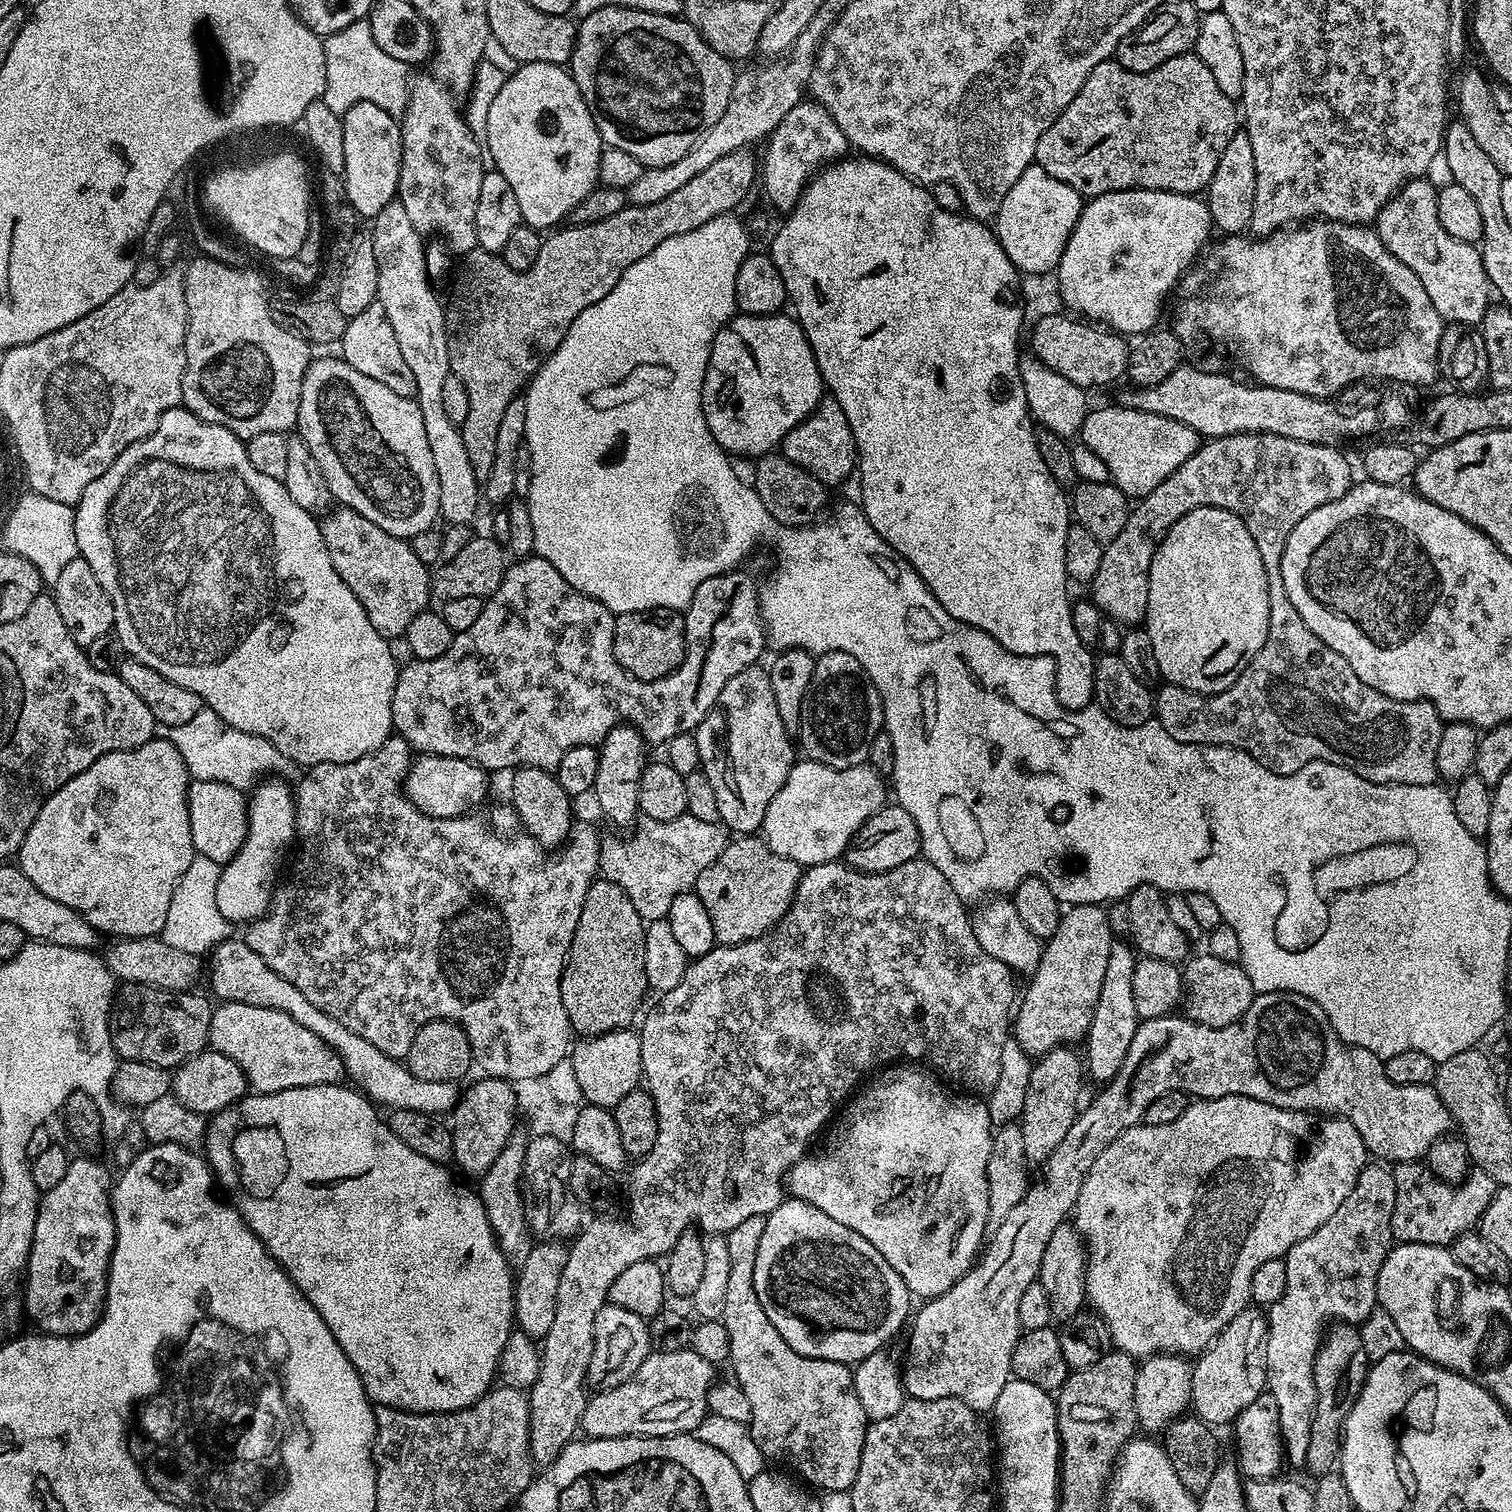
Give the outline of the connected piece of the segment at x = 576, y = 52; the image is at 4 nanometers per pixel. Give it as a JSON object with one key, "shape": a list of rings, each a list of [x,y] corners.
{"shape":[[[606,6],[583,17],[576,30],[570,71],[594,118],[601,141],[607,147],[634,154],[645,168],[665,168],[670,162],[678,162],[722,118],[738,72],[732,69],[733,61],[719,56],[689,20],[663,16],[649,9],[647,12],[646,8]]]}

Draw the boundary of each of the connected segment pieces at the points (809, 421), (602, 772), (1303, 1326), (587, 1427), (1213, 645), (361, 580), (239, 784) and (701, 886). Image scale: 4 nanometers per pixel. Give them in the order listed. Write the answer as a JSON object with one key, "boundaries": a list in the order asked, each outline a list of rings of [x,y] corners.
{"boundaries":[[[[830,394],[821,399],[820,405],[780,443],[779,451],[790,462],[802,466],[802,470],[818,478],[826,486],[840,484],[848,475],[858,468],[858,453],[854,434],[850,430],[850,422],[846,422],[846,414],[842,406]]],[[[619,724],[610,734],[606,734],[604,743],[599,745],[598,778],[594,789],[596,804],[600,812],[612,824],[617,824],[620,830],[628,830],[637,823],[640,803],[638,802],[638,786],[642,778],[642,770],[646,763],[644,757],[646,741],[640,737],[640,731],[631,724]]],[[[1372,1162],[1365,1166],[1358,1174],[1358,1178],[1354,1182],[1354,1186],[1350,1190],[1350,1194],[1346,1194],[1346,1202],[1342,1202],[1342,1206],[1338,1206],[1338,1210],[1334,1210],[1334,1214],[1330,1214],[1330,1218],[1326,1218],[1326,1222],[1322,1226],[1318,1226],[1318,1230],[1314,1230],[1314,1234],[1310,1234],[1310,1238],[1302,1238],[1302,1242],[1298,1242],[1289,1252],[1283,1256],[1284,1265],[1286,1266],[1286,1294],[1282,1294],[1282,1298],[1278,1298],[1278,1302],[1274,1302],[1267,1309],[1268,1317],[1268,1337],[1264,1343],[1264,1369],[1266,1370],[1267,1392],[1272,1395],[1274,1402],[1278,1402],[1278,1420],[1280,1422],[1280,1437],[1284,1443],[1284,1458],[1289,1465],[1293,1464],[1298,1470],[1304,1468],[1306,1462],[1306,1449],[1310,1446],[1310,1426],[1314,1422],[1314,1410],[1316,1409],[1316,1383],[1314,1382],[1314,1362],[1316,1361],[1316,1351],[1320,1349],[1321,1339],[1326,1329],[1333,1322],[1341,1324],[1355,1324],[1357,1326],[1364,1323],[1364,1319],[1378,1307],[1376,1302],[1376,1287],[1378,1286],[1378,1270],[1382,1270],[1382,1262],[1386,1258],[1388,1249],[1393,1247],[1392,1238],[1392,1219],[1394,1218],[1394,1178],[1392,1177],[1392,1168],[1385,1166],[1380,1162]]],[[[691,1347],[677,1352],[657,1352],[652,1350],[632,1377],[620,1385],[597,1391],[591,1397],[582,1414],[580,1432],[593,1440],[622,1438],[623,1436],[678,1436],[695,1433],[696,1428],[704,1421],[708,1411],[708,1392],[717,1383],[717,1365],[706,1362]]],[[[1202,506],[1170,526],[1150,562],[1150,594],[1144,620],[1161,677],[1177,684],[1180,687],[1177,689],[1185,693],[1215,696],[1229,688],[1242,670],[1250,666],[1268,637],[1270,594],[1262,554],[1258,554],[1258,546],[1238,514],[1225,508]]],[[[343,506],[333,507],[328,514],[328,517],[320,520],[320,529],[330,562],[334,562],[334,570],[338,570],[338,578],[342,578],[342,582],[354,590],[354,598],[362,602],[362,610],[366,610],[366,618],[370,618],[370,626],[374,626],[378,634],[382,634],[387,641],[404,635],[406,626],[410,626],[410,622],[429,607],[430,568],[414,556],[409,541],[386,534],[386,530],[382,530],[382,526],[374,526],[370,518],[362,518],[362,514]]],[[[206,707],[200,708],[190,722],[182,722],[182,726],[161,727],[158,736],[159,739],[169,740],[178,754],[182,754],[182,762],[192,780],[226,782],[226,786],[248,790],[261,778],[295,777],[298,772],[296,763],[286,758],[282,750],[266,742],[266,738],[258,738],[258,734],[246,734],[246,730],[234,730],[234,726],[222,722],[214,710]]],[[[756,834],[733,839],[722,854],[696,879],[695,893],[710,914],[717,945],[741,944],[770,931],[792,905],[802,875],[801,865],[774,854]]]]}

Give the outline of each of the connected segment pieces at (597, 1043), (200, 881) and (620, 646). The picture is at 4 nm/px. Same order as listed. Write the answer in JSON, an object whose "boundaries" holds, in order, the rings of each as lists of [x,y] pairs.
{"boundaries":[[[[618,1028],[601,1036],[580,1038],[571,1045],[570,1059],[578,1077],[578,1086],[582,1086],[584,1100],[593,1108],[615,1108],[626,1094],[641,1087],[642,1046],[640,1037],[628,1028]]],[[[193,855],[190,866],[186,866],[186,874],[182,874],[174,886],[170,910],[166,910],[166,926],[159,934],[159,939],[164,940],[166,946],[174,946],[175,949],[200,956],[217,948],[223,940],[233,935],[234,925],[222,918],[222,910],[218,910],[216,901],[220,869],[221,865],[210,862],[210,858]]],[[[650,608],[646,612],[621,612],[614,626],[614,654],[628,673],[639,680],[657,680],[684,661],[684,618],[674,608]]]]}

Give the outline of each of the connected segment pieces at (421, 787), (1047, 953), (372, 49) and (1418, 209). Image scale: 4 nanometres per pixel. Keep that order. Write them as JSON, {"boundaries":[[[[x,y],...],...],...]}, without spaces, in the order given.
{"boundaries":[[[[417,755],[408,772],[404,776],[402,785],[403,795],[422,814],[434,818],[454,818],[471,813],[475,804],[484,800],[488,792],[489,773],[469,760],[450,758],[449,756]]],[[[1073,904],[1061,915],[1058,930],[1044,944],[1044,953],[1038,962],[1035,972],[1031,975],[1028,989],[1023,989],[1022,999],[1019,1001],[1018,1007],[1014,1012],[1014,1039],[1022,1046],[1022,1050],[1026,1050],[1026,1054],[1033,1058],[1039,1058],[1051,1048],[1062,1048],[1065,1046],[1076,1046],[1087,1037],[1088,1027],[1092,1025],[1092,1015],[1094,1014],[1094,1006],[1098,1006],[1098,994],[1102,994],[1102,978],[1106,974],[1106,961],[1110,959],[1110,946],[1114,942],[1112,928],[1108,924],[1108,913],[1099,904]]],[[[367,19],[351,23],[343,30],[325,37],[323,41],[326,54],[326,86],[322,99],[326,106],[342,116],[351,106],[360,102],[372,102],[391,116],[403,116],[408,104],[410,66],[391,58],[390,54],[386,54],[374,42]]],[[[1413,178],[1382,206],[1374,221],[1374,231],[1381,242],[1414,274],[1430,294],[1434,310],[1445,322],[1479,325],[1490,303],[1488,275],[1482,266],[1479,247],[1458,242],[1438,222],[1438,189],[1427,178]]]]}

